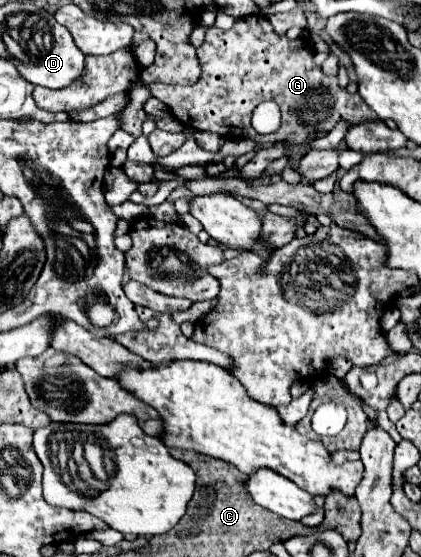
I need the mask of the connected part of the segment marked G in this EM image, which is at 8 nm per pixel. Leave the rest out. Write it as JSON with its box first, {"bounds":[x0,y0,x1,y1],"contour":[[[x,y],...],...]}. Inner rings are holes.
{"bounds":[149,16,377,146],"contour":[[[247,16],[239,18],[231,30],[219,30],[217,26],[209,28],[205,34],[205,42],[197,48],[197,58],[201,66],[201,78],[191,86],[165,86],[165,84],[149,84],[151,94],[165,102],[173,116],[195,130],[215,132],[223,138],[251,138],[261,146],[271,146],[271,142],[289,140],[289,142],[307,142],[325,136],[341,118],[349,124],[357,124],[363,120],[375,120],[377,116],[365,106],[359,94],[347,94],[347,90],[339,88],[337,78],[329,78],[323,74],[319,66],[313,62],[313,48],[305,38],[287,40],[285,36],[277,36],[263,16]],[[265,100],[273,100],[281,108],[281,126],[273,134],[259,134],[251,126],[251,112]]]}

